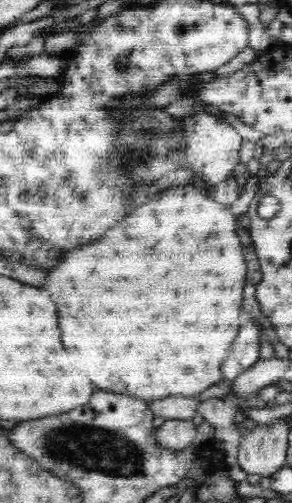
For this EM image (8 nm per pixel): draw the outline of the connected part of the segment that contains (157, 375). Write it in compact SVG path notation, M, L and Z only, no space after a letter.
M189 185L170 187L162 191L160 195L152 197L148 203L142 207L134 209L134 213L128 215L126 221L118 221L102 241L94 241L94 245L84 245L82 249L74 249L74 253L66 253L62 259L62 265L54 269L54 273L48 273L46 283L40 289L46 289L50 293L50 301L56 301L58 305L58 323L62 329L62 343L68 353L62 357L78 357L78 369L90 375L90 381L104 391L112 393L126 393L127 396L150 402L168 396L197 396L211 385L222 381L221 363L228 355L228 350L239 332L240 327L240 305L242 305L242 289L246 285L246 275L244 275L244 257L242 257L242 243L236 235L236 219L232 213L218 205L208 191L196 189Z

